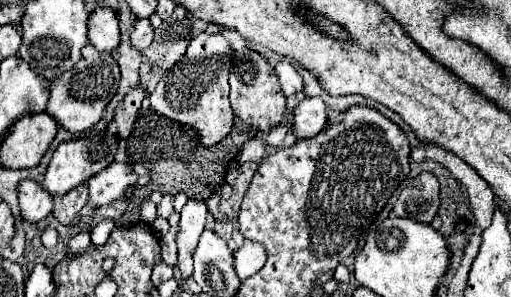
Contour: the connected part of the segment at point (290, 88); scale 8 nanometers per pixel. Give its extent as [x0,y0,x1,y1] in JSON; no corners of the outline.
[275,59,303,97]

